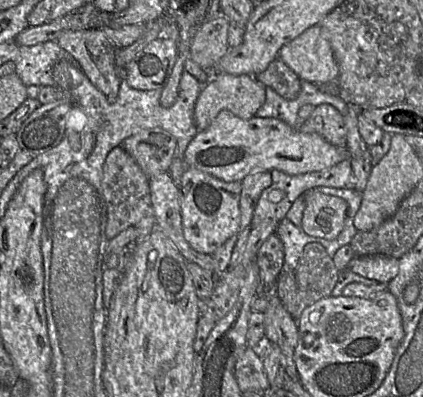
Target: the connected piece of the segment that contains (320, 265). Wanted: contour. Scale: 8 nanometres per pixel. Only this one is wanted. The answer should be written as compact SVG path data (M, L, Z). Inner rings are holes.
M314 242L304 247L299 264L293 271L298 287L298 305L292 317L297 321L306 307L332 296L340 270L326 249Z

